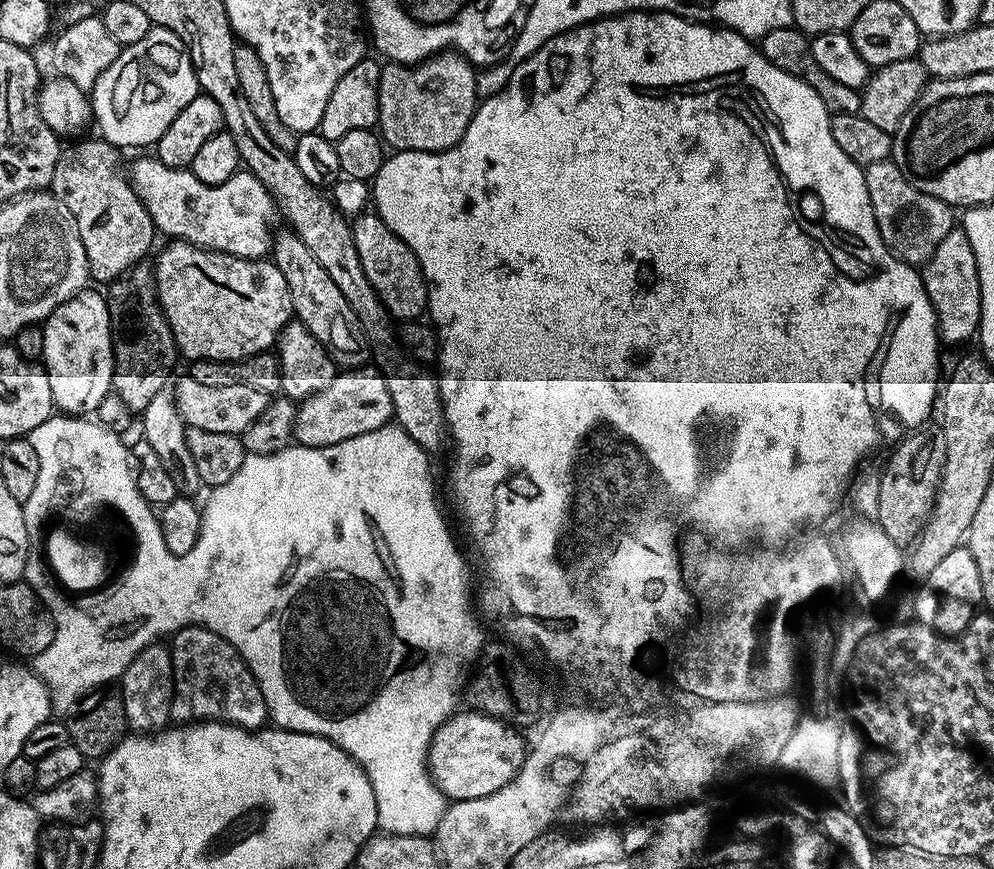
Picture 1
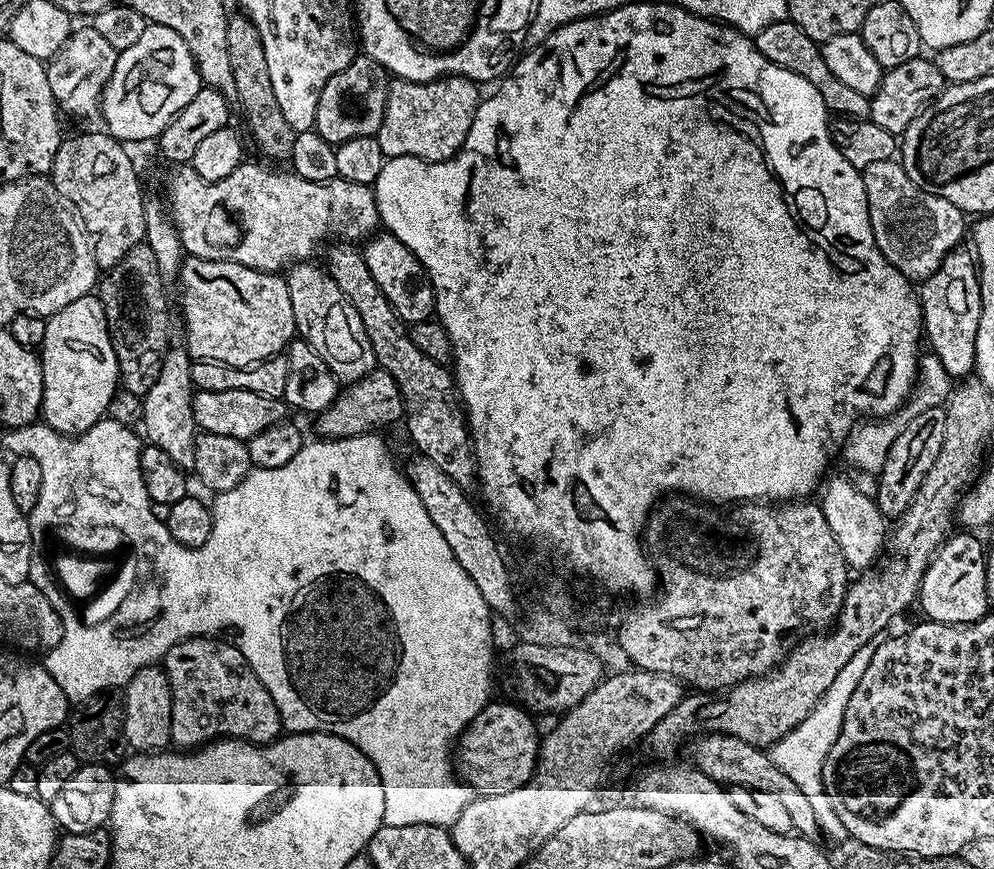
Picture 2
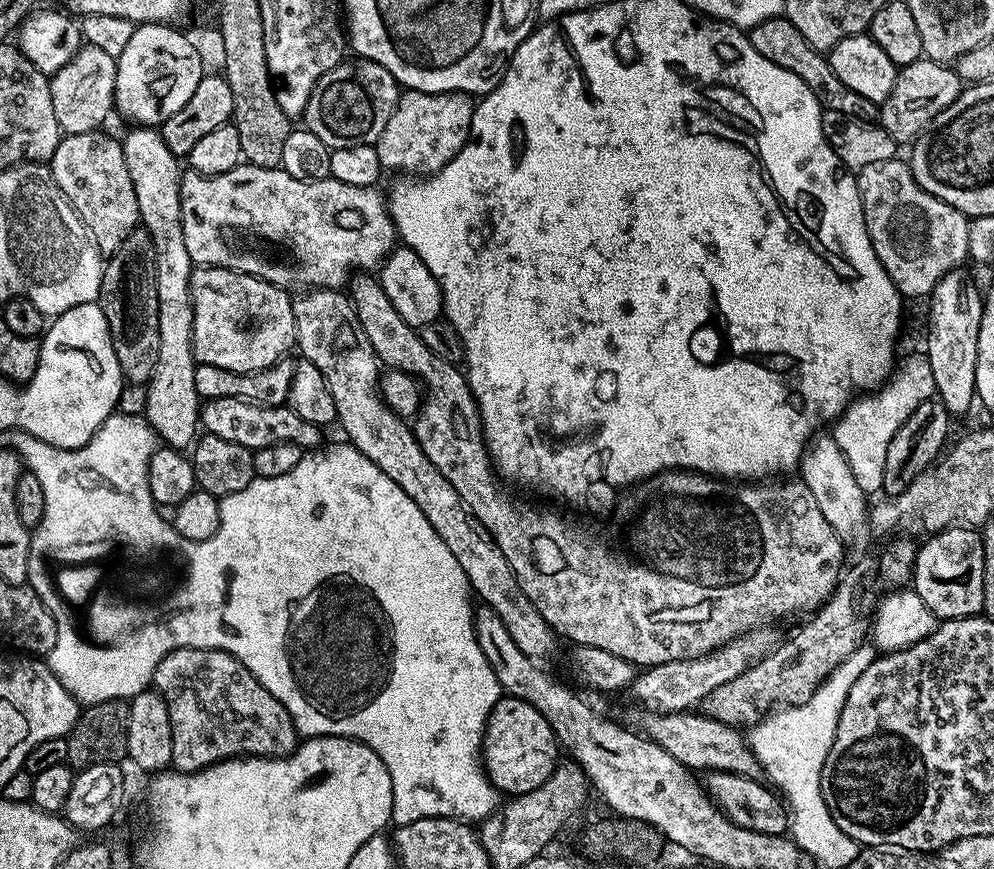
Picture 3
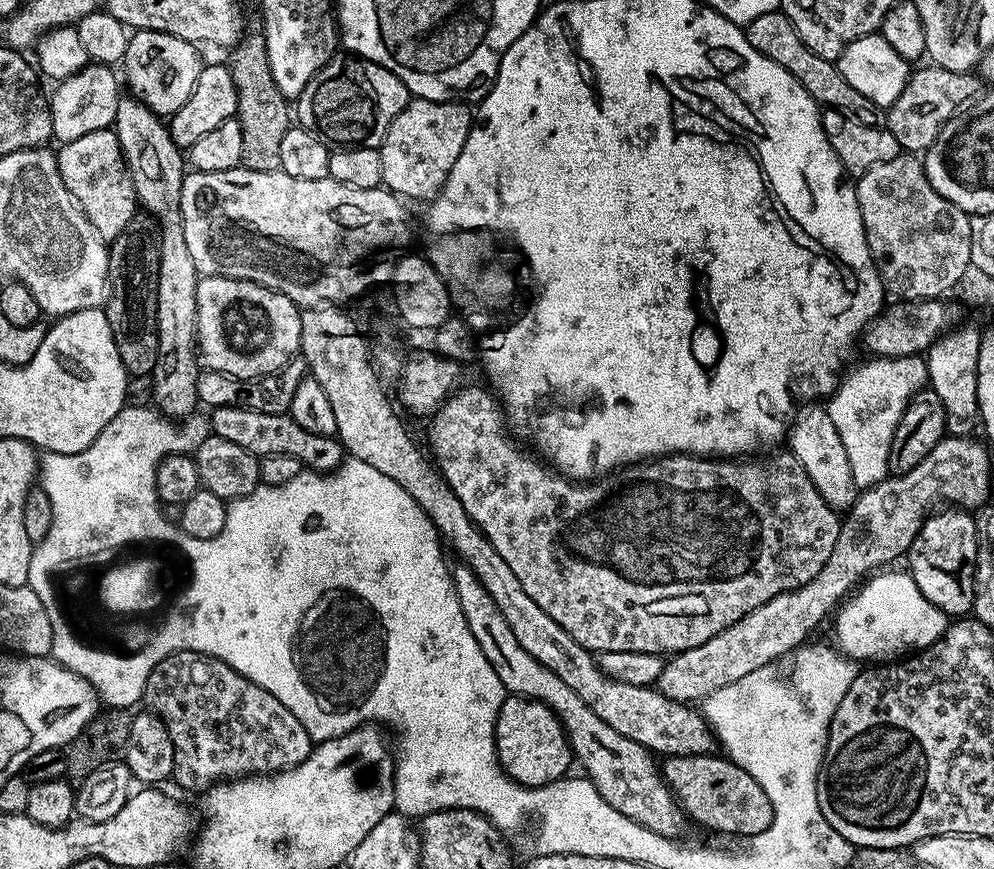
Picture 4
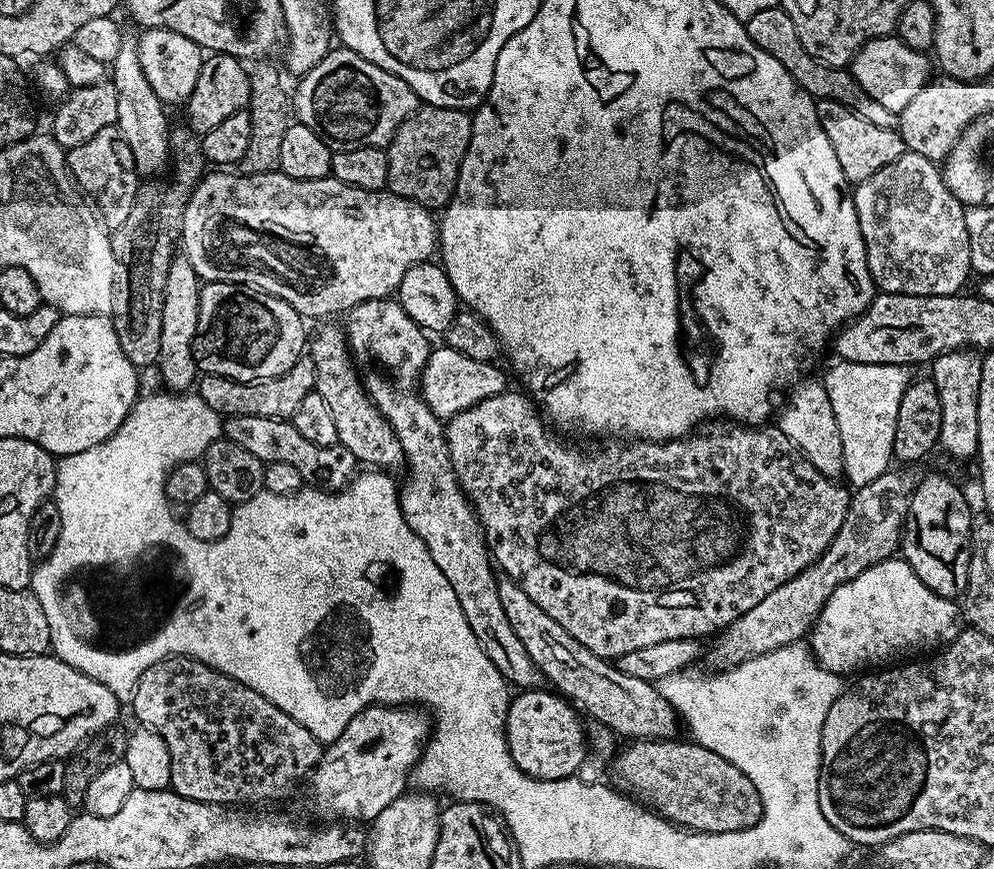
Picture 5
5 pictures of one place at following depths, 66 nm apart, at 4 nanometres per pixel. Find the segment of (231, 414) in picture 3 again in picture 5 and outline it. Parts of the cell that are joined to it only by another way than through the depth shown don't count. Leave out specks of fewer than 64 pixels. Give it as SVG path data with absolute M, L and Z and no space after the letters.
M258 414L230 416L223 421L222 432L226 439L238 442L238 446L250 450L250 454L254 454L254 458L264 464L286 462L286 466L294 466L298 474L302 474L305 485L322 488L325 492L338 492L347 488L358 472L358 461L354 454L350 454L350 450L346 450L346 446L338 442L330 446L318 446L318 442L310 442L310 438L298 434L291 419L258 418Z

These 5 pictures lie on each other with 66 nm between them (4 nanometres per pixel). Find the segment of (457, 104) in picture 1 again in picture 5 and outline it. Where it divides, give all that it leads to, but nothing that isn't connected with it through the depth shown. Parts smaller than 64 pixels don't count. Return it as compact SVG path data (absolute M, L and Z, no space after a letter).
M424 104L416 109L398 126L392 141L386 149L388 154L387 191L393 192L404 200L413 200L429 210L443 209L452 201L456 193L456 183L460 167L472 137L472 116L462 108L439 108L433 104Z

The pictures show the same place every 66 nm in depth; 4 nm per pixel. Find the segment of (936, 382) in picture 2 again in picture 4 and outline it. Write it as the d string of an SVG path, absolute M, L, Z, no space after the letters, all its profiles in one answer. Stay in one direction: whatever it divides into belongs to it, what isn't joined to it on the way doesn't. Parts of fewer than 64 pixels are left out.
M920 354L868 358L865 364L858 365L853 372L847 372L843 373L826 407L834 426L838 429L838 438L842 438L842 446L846 446L846 454L850 458L850 474L854 474L857 489L863 490L873 488L878 482L889 479L888 459L894 430L898 430L898 422L910 398L914 398L914 394L923 390L928 384L928 362Z

